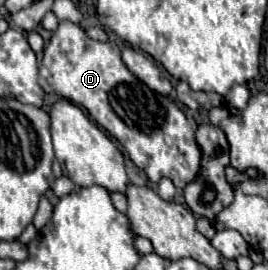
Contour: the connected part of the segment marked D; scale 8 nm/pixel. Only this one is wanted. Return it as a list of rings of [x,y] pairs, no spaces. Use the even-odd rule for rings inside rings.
[[[61,21],[45,47],[39,85],[47,93],[85,107],[101,127],[117,137],[131,161],[143,169],[153,183],[161,177],[169,177],[177,189],[183,189],[197,177],[201,151],[185,113],[171,99],[151,91],[125,67],[121,47],[115,41],[93,41],[75,23]]]

